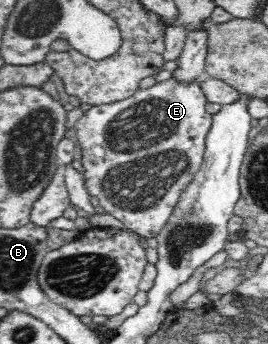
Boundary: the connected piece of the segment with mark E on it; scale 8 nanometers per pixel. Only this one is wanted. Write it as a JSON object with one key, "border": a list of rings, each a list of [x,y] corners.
{"border":[[[170,78],[145,91],[139,89],[123,101],[92,106],[75,123],[75,137],[82,150],[83,178],[88,194],[98,199],[106,213],[145,238],[156,237],[170,221],[183,190],[193,181],[194,173],[204,161],[206,134],[212,128],[213,115],[206,111],[208,101],[199,83],[179,83],[177,79]]]}

